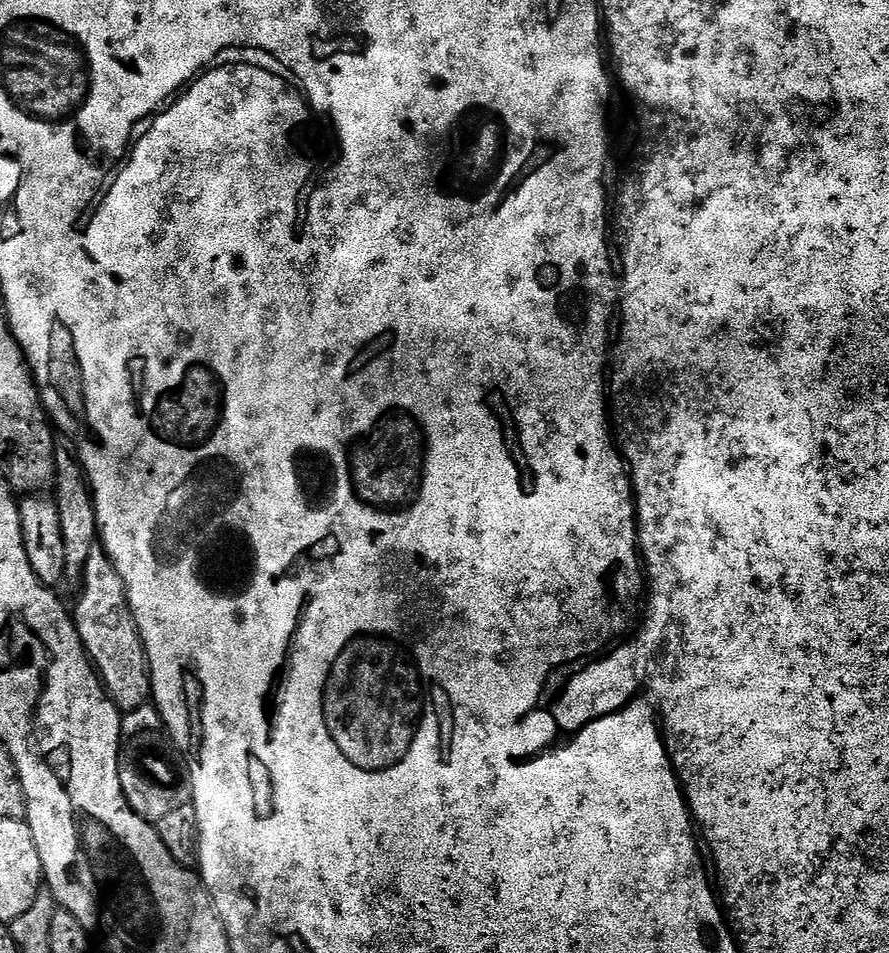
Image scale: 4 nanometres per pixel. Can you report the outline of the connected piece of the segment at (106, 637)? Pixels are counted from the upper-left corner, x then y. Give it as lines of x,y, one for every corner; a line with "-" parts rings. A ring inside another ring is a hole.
93,550
86,558
80,590
80,601
76,604
76,612
74,608
74,619
84,652
96,669
96,675
100,677
100,683
103,684
109,700
121,713
138,710
149,703
152,695
152,673
148,671
148,655
144,652
144,643
132,621
120,577
112,569
103,550

